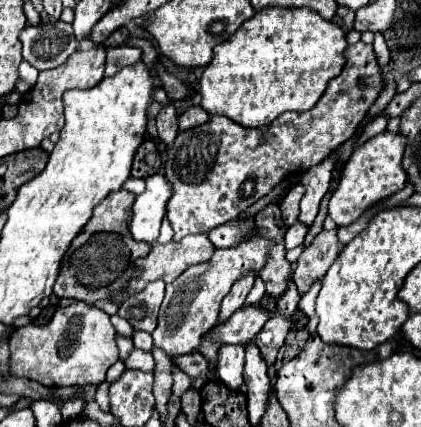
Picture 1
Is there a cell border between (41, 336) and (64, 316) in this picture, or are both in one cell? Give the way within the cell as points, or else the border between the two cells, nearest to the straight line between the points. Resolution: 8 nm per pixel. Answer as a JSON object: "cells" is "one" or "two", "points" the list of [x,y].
{"cells":"one","points":[[57,333]]}

